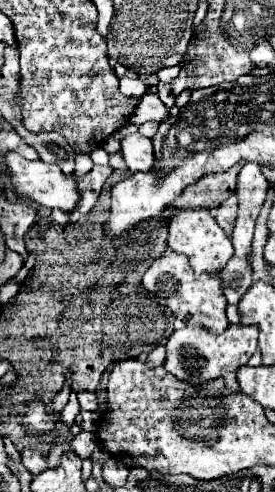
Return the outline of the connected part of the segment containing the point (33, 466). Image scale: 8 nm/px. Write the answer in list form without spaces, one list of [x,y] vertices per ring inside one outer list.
[[[27,448],[27,450],[23,452],[23,466],[25,466],[29,472],[33,472],[33,474],[43,472],[43,470],[47,468],[47,454],[43,454],[43,452],[39,452],[39,450]]]

